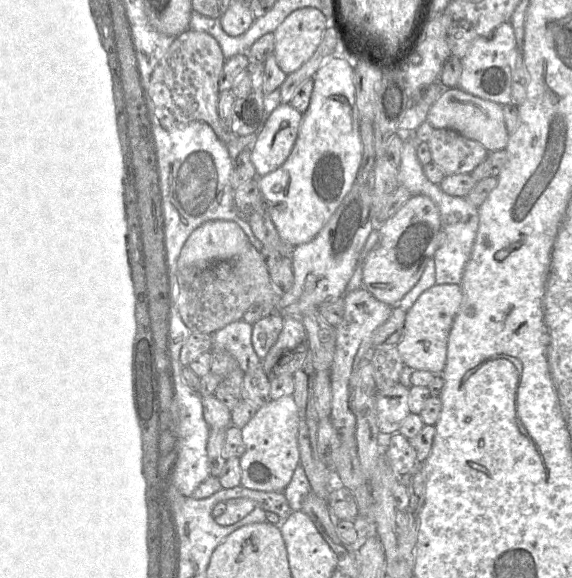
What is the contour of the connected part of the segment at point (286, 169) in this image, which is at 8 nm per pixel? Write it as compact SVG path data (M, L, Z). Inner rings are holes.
M332 56L327 59L317 70L313 76L314 88L310 99L310 105L307 111L303 114L302 123L299 128L298 137L291 154L287 160L277 170L266 174L264 176L258 176L258 184L263 195L263 199L268 203L269 213L271 215L272 222L274 223L281 239L291 247L297 247L301 244L306 244L313 240L318 233L322 230L325 224L330 220L335 213L343 199L350 192L352 186L355 184L358 178L359 167L362 159L362 142L360 136L360 118L359 112L355 101L355 85L354 85L354 72L350 63L339 56Z

